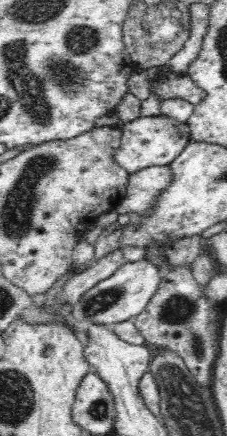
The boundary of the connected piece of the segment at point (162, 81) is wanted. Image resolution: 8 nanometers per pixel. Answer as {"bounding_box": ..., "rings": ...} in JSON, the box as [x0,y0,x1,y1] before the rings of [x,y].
{"bounding_box":[151,65,205,105],"rings":[[[170,65],[165,66],[156,79],[156,85],[151,86],[153,95],[159,102],[169,99],[181,99],[192,105],[203,101],[205,91],[197,86],[187,74],[173,72]]]}

